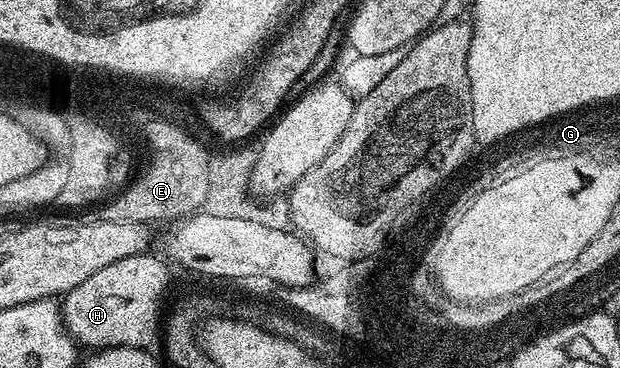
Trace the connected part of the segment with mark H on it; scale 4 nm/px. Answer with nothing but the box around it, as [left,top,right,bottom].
[61,251,171,351]

